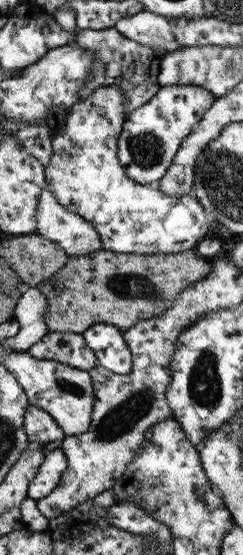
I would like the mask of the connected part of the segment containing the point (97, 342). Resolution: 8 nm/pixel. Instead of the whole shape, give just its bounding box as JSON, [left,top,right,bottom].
[82,323,133,375]

